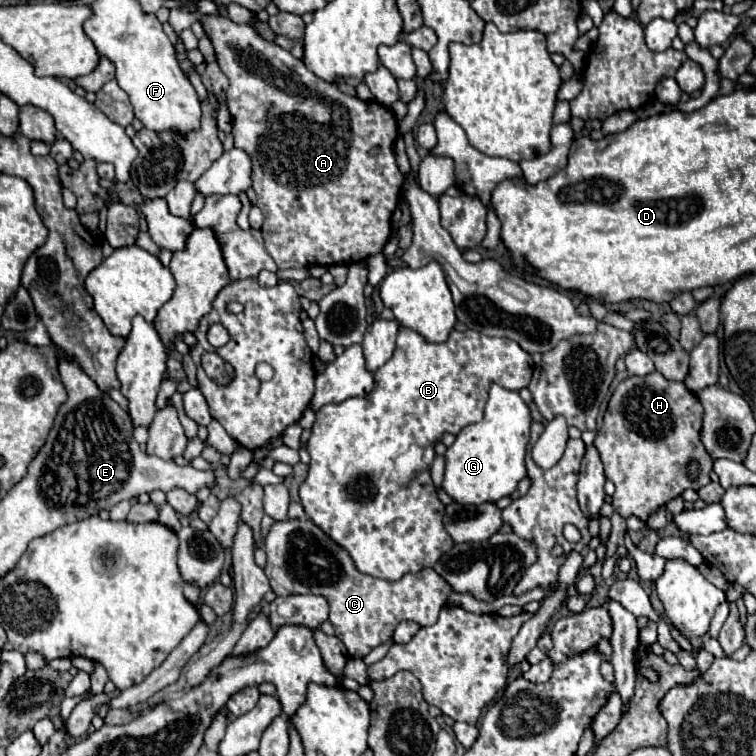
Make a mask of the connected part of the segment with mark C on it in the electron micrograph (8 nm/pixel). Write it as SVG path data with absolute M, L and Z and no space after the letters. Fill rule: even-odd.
M289 518L275 522L267 532L265 552L265 574L273 592L277 596L325 596L331 606L329 622L335 628L335 636L345 644L349 656L353 658L365 658L373 648L389 642L401 620L413 620L419 626L431 626L437 622L439 610L453 594L453 590L445 586L445 578L441 578L433 568L405 574L395 582L361 574L357 566L353 566L349 552L341 550L341 546L337 546L337 542L333 542L333 538L329 538L311 518Z

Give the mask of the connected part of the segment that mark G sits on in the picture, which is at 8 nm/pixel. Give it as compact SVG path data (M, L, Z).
M493 384L483 420L465 426L457 434L453 446L447 448L443 490L459 504L497 502L499 498L513 494L517 482L527 476L525 452L529 442L529 426L531 414L521 396Z

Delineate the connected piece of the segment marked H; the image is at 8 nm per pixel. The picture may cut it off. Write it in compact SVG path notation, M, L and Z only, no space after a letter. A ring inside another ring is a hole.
M651 372L647 376L631 376L623 380L617 390L613 392L603 426L597 432L595 438L595 448L599 450L599 456L605 466L605 476L615 484L615 494L613 494L613 508L623 516L639 516L641 520L647 520L657 506L667 504L671 498L679 496L683 490L693 488L699 490L701 486L709 484L709 472L713 468L713 458L705 450L701 442L701 426L703 426L703 406L697 402L697 396L687 390L685 384L681 382L669 382L665 380L659 372ZM697 462L697 478L689 478L689 464Z

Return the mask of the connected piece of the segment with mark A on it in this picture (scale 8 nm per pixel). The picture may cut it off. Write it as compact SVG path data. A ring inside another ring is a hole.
M207 16L201 24L215 46L221 70L229 78L227 106L233 116L233 140L251 158L253 190L257 192L257 206L265 216L261 226L265 250L275 264L279 268L307 268L315 264L349 266L381 252L389 240L391 214L399 204L403 184L403 174L391 150L397 140L393 112L379 102L361 102L343 94L335 84L323 82L299 58L267 42L247 24L235 24L225 16ZM373 146L381 148L379 156L369 154Z

